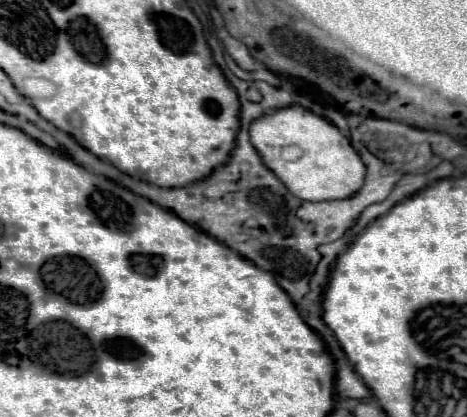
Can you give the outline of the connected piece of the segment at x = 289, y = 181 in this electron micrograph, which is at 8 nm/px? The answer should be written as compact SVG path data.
M301 105L275 109L251 121L249 137L263 163L285 183L285 187L305 201L347 199L361 189L365 165L351 147L349 139L323 117Z

